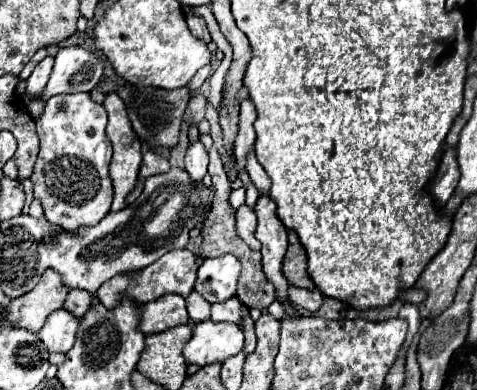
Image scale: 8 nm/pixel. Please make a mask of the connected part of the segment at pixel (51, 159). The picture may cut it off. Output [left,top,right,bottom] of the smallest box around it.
[30,94,112,230]

